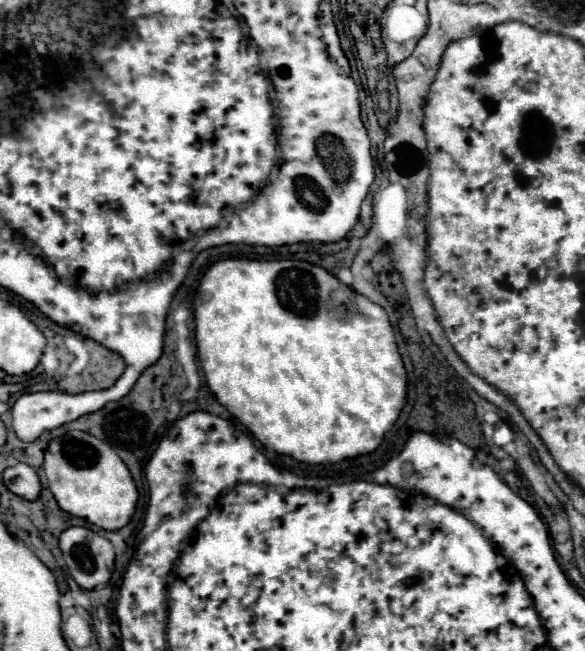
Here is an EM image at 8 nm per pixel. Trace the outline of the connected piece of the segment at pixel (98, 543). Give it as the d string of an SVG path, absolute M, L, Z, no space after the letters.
M81 526L65 530L59 538L65 564L83 590L105 586L115 568L113 544L97 532Z

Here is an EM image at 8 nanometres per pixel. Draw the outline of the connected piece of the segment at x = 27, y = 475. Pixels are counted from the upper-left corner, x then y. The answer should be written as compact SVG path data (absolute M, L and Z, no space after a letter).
M15 464L15 466L7 468L3 474L3 482L13 494L17 494L25 500L37 500L41 494L39 476L27 464Z

